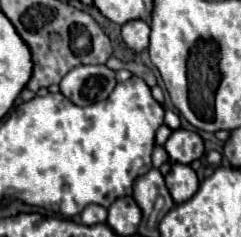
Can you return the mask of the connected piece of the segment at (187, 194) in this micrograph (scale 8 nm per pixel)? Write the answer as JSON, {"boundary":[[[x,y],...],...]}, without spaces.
{"boundary":[[[172,162],[170,164],[170,174],[166,176],[166,186],[168,186],[174,202],[182,204],[182,202],[190,200],[196,194],[198,176],[196,176],[196,172],[190,166]]]}

